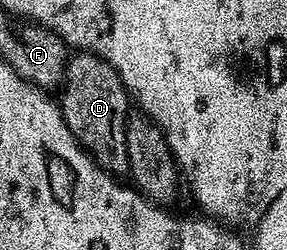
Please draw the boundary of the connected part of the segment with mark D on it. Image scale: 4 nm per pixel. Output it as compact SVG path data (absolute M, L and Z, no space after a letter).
M76 53L69 58L66 83L70 89L58 106L70 133L102 170L113 177L127 176L134 158L128 151L130 96L120 75L99 56Z

